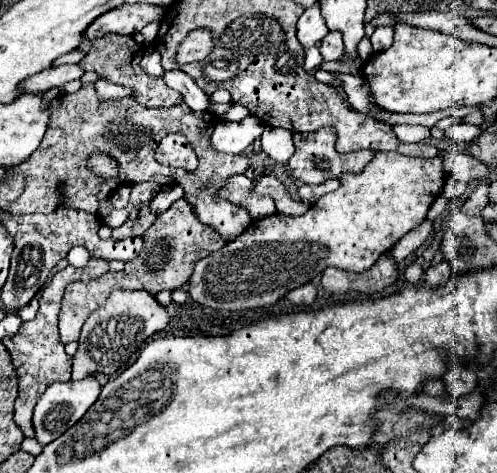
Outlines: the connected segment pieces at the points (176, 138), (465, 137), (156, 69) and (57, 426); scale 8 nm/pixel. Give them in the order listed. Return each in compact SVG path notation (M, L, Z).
M169 134L161 140L161 146L155 152L157 162L165 166L182 168L193 172L197 168L197 156L189 146L187 138L181 134Z
M457 122L457 124L453 124L445 134L447 134L453 142L469 142L469 140L477 138L477 136L481 134L481 130L479 130L479 126Z
M157 52L147 54L147 56L145 56L145 60L141 62L141 66L143 66L143 70L145 70L147 74L153 74L153 76L163 76L163 68L161 68L161 56L159 56Z
M83 378L83 380L69 380L69 382L55 382L51 384L45 394L39 398L35 412L33 412L33 428L35 428L35 440L43 446L59 438L65 430L69 430L97 400L101 392L101 384L95 378Z

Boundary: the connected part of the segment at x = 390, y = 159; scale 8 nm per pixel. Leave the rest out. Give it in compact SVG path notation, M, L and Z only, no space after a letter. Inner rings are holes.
M447 150L439 152L439 156L431 158L431 160L421 160L421 158L409 158L409 156L403 156L399 152L375 152L373 156L373 162L369 162L359 174L345 174L345 176L339 176L341 180L341 188L337 188L335 192L329 192L325 196L321 196L321 200L317 200L305 214L301 216L283 216L283 214L273 214L273 216L267 216L263 220L255 220L241 236L237 236L237 240L231 240L227 242L221 250L205 256L205 260L199 260L195 264L195 272L189 280L189 294L191 298L201 304L201 306L209 306L209 308L217 308L217 310L247 310L247 308L265 308L265 306L273 306L279 298L283 298L287 292L291 292L293 288L299 288L307 282L311 282L315 276L319 276L327 266L335 266L335 268L341 268L341 270L349 270L349 272L365 272L369 270L377 258L385 252L389 252L407 232L411 232L413 228L417 228L425 218L427 218L427 210L429 206L435 202L435 198L443 192L443 186L445 186L445 166L443 166L443 154Z

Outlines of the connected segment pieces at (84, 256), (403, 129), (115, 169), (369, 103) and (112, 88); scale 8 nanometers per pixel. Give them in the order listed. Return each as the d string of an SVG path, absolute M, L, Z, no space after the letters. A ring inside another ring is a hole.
M75 246L75 248L67 254L67 262L69 262L71 266L75 266L75 268L85 268L89 260L91 260L91 256L89 256L89 252L87 252L83 246Z
M397 124L393 126L397 138L401 142L421 142L421 140L427 140L431 136L429 128L427 126L407 126L407 124Z
M93 154L89 156L89 172L97 174L97 178L103 178L103 180L111 180L111 178L117 180L121 168L117 166L115 160L109 160L107 154Z
M331 72L335 78L339 78L343 82L343 90L349 98L349 104L357 110L357 112L365 112L371 114L375 110L375 102L371 96L371 90L367 88L367 82L361 76L353 76L353 74L339 74L339 72Z
M97 80L95 82L95 92L99 96L99 100L121 100L125 96L129 96L129 88L123 88L123 86L117 86L109 80Z

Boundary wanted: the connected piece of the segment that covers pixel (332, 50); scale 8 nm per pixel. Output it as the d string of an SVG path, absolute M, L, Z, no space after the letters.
M329 32L319 46L319 52L323 56L323 60L339 60L343 56L343 40L341 40L341 32Z

